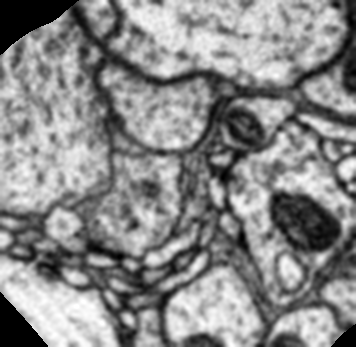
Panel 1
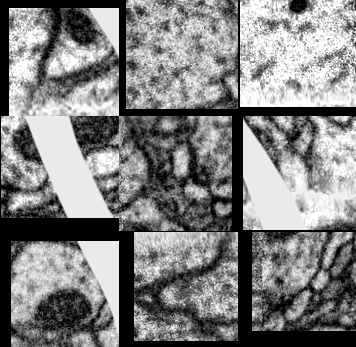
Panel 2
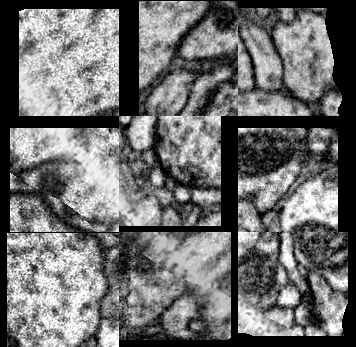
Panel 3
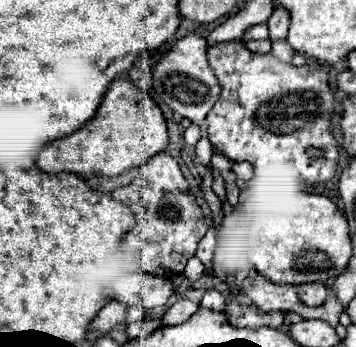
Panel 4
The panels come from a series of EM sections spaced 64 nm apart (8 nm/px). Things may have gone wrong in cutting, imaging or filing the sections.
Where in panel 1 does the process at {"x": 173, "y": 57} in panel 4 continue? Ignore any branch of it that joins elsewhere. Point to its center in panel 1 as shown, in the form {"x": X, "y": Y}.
{"x": 250, "y": 120}

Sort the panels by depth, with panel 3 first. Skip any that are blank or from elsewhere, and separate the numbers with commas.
3, 2, 1, 4

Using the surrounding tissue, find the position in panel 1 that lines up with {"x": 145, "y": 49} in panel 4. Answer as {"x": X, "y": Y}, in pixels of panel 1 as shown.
{"x": 249, "y": 74}

